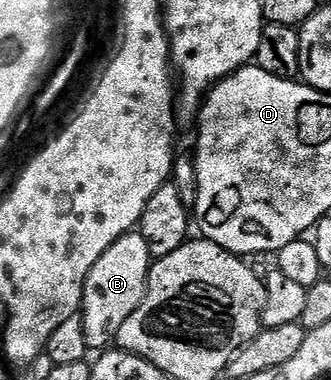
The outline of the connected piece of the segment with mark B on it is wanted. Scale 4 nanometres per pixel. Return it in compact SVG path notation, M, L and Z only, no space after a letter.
M138 232L124 234L102 256L98 256L98 264L90 268L90 276L84 285L84 301L82 317L86 344L89 351L100 352L113 345L116 333L130 320L134 308L142 304L148 293L148 273L153 264L152 253L148 241Z

